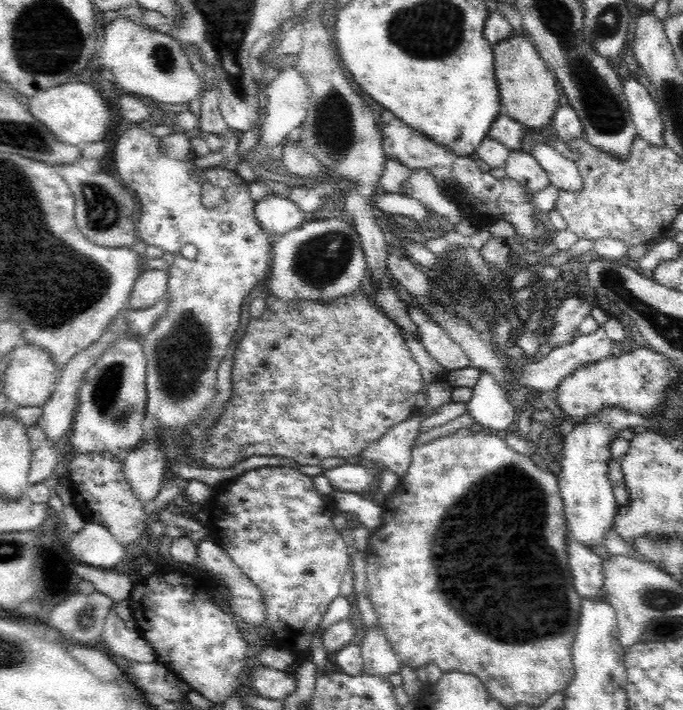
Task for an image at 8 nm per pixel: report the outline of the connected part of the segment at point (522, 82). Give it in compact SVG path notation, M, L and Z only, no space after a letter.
M525 35L508 36L494 47L495 77L501 98L501 114L509 116L525 128L544 130L553 120L559 101L557 78L548 69L530 38Z

